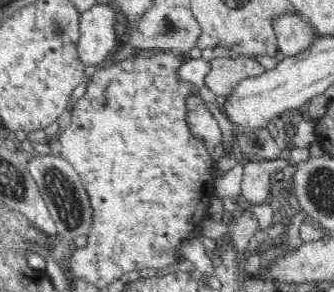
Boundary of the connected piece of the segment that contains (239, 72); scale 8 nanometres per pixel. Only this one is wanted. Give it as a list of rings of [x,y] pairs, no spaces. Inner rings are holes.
[[[240,55],[238,58],[220,57],[211,62],[211,71],[205,75],[206,86],[220,99],[229,97],[233,87],[243,78],[256,77],[266,71],[263,65]]]

